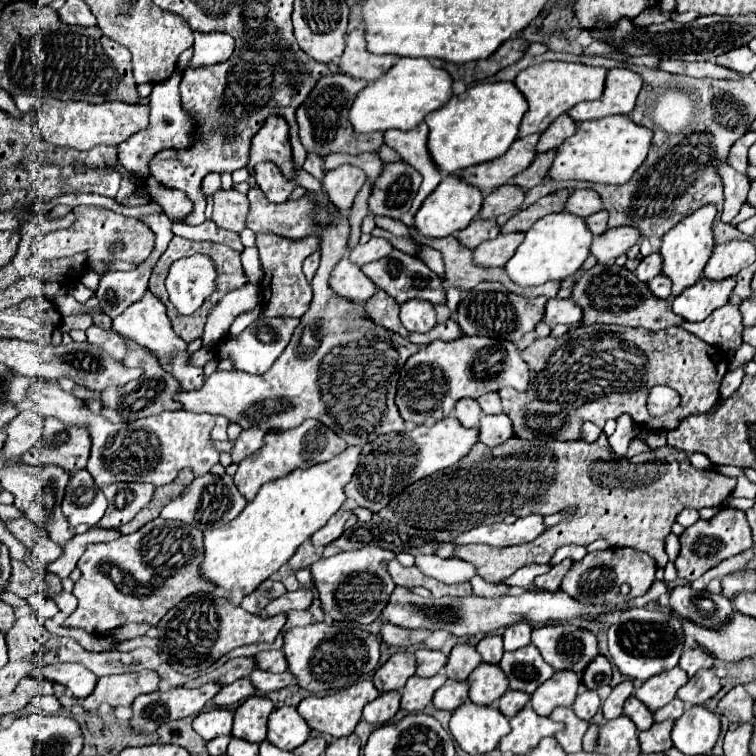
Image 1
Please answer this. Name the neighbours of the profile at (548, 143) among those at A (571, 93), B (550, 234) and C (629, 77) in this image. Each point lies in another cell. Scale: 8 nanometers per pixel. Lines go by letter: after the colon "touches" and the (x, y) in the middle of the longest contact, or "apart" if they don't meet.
A: touches (552, 122)
B: apart
C: touches (572, 118)

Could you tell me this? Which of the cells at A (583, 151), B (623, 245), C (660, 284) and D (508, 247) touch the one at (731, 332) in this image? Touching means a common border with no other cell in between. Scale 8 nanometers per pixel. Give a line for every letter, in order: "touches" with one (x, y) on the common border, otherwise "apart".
A: apart
B: apart
C: apart
D: apart

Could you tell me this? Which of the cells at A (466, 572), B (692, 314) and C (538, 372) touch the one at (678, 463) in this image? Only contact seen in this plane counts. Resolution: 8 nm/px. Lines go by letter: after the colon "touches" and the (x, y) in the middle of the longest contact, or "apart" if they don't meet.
A: touches (466, 561)
B: apart
C: touches (547, 438)

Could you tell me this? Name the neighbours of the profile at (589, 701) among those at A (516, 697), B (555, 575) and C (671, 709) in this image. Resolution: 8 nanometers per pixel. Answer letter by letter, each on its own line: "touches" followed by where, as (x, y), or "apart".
A: apart
B: apart
C: apart

